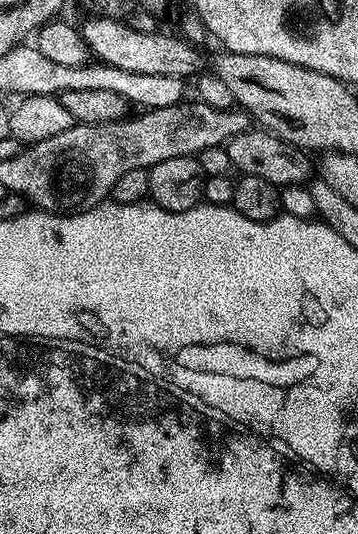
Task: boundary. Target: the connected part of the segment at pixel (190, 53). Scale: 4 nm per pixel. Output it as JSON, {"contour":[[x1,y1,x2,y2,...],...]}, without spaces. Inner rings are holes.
{"contour":[[92,17,91,22,82,23,81,33,90,47,92,55,102,62,102,65,121,68,125,72,146,72,153,76,173,76,174,78,190,79,189,76,199,66,199,54,194,50,192,43,186,37,174,38,171,34,161,32,137,32,127,26,126,21,114,22,108,18]]}

